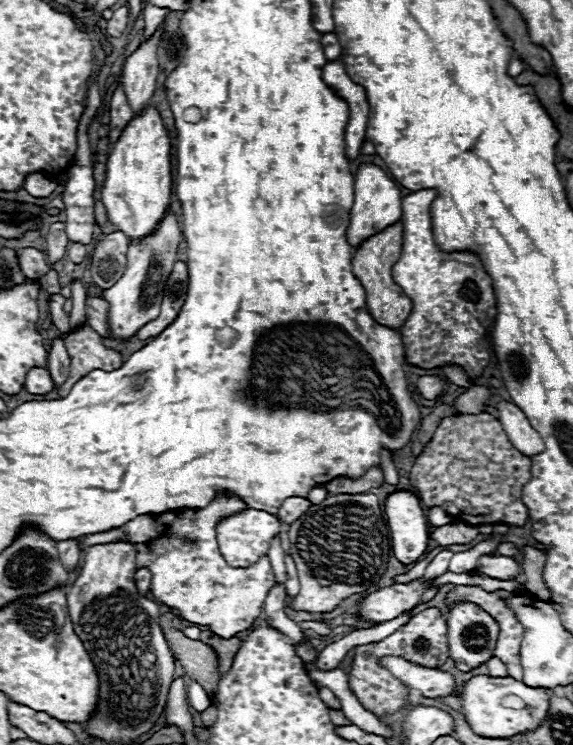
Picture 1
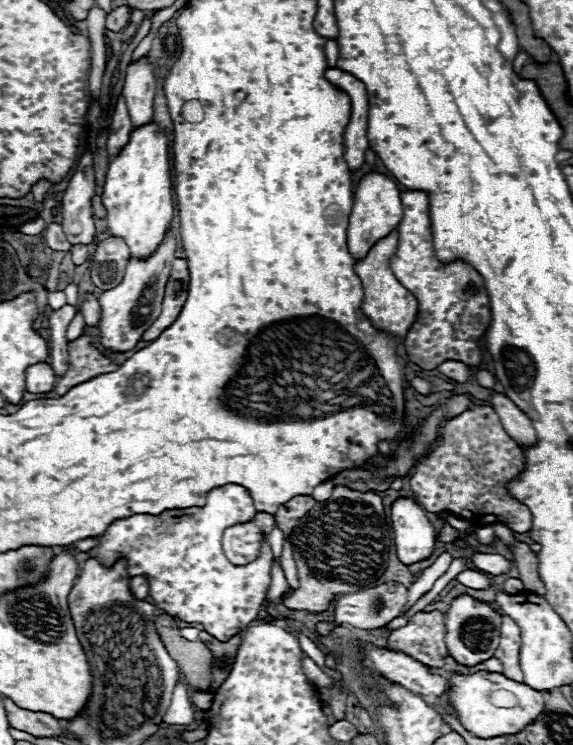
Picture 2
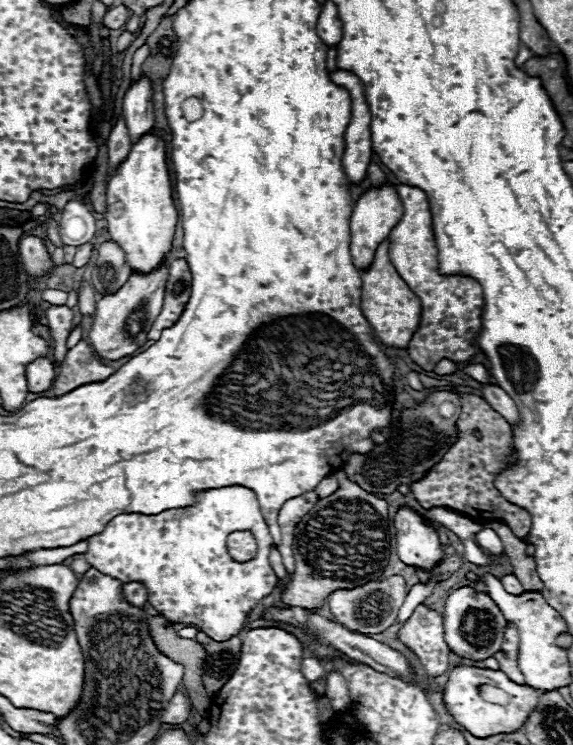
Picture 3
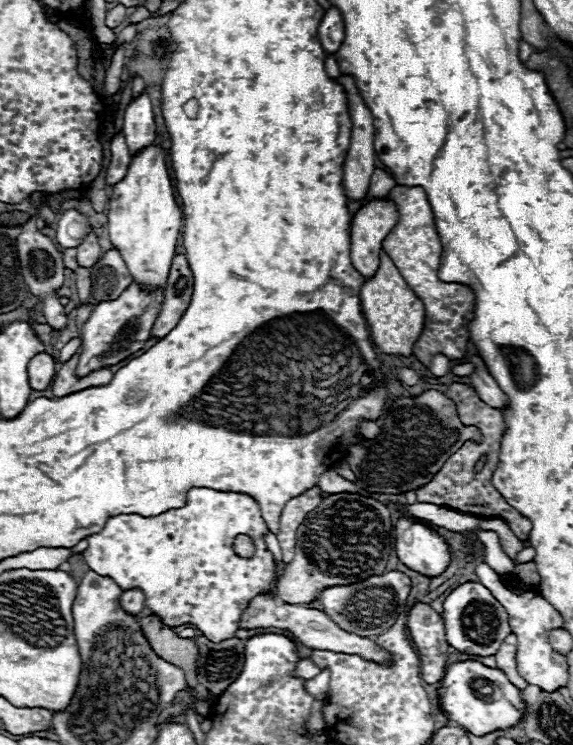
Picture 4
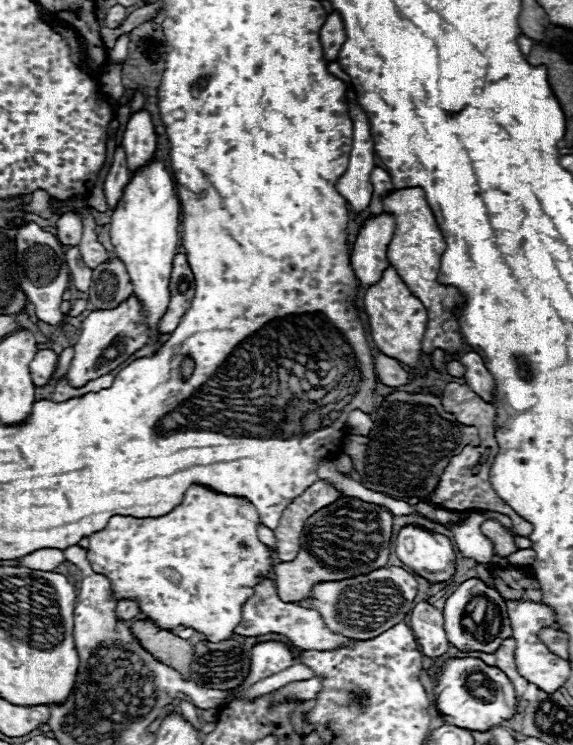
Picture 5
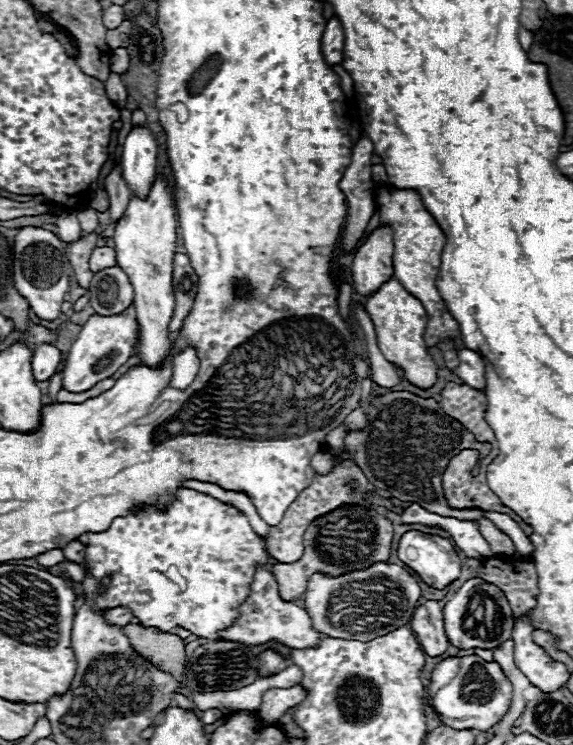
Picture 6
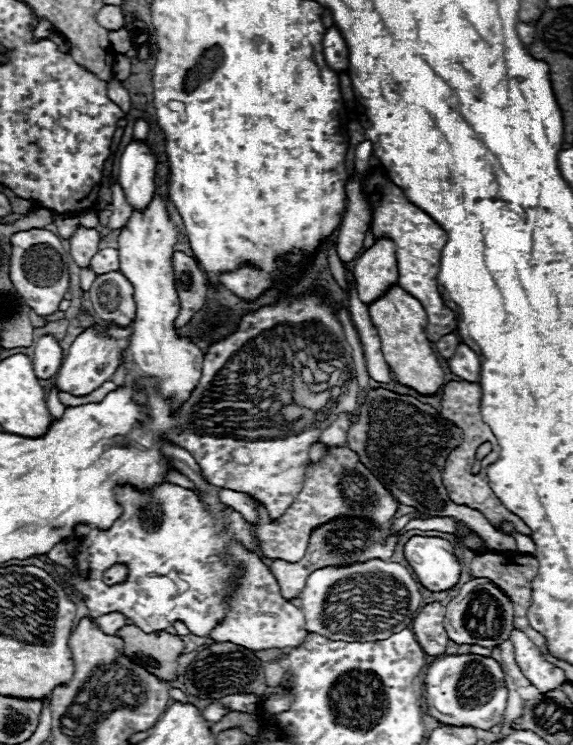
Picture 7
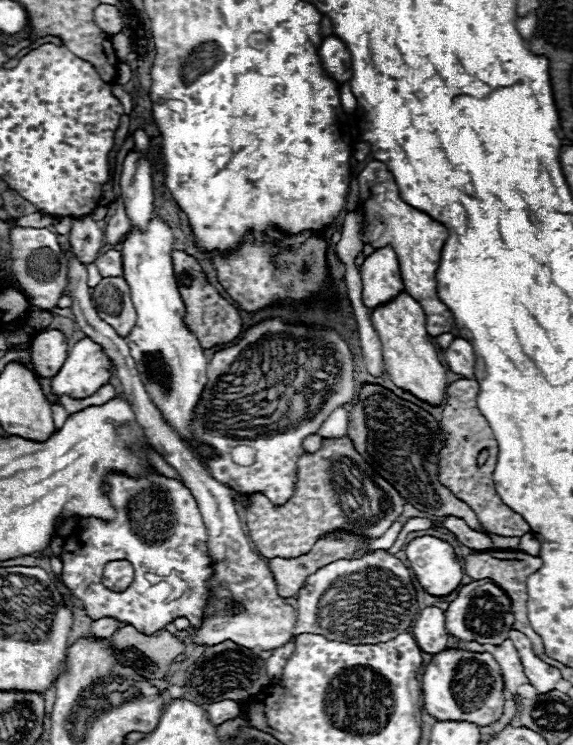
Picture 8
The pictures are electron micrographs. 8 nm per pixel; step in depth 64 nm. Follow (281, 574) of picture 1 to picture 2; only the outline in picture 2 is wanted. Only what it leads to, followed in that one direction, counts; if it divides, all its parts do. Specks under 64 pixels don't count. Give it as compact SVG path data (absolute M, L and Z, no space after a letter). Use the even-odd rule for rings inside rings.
M277 527L274 528L268 535L268 542L270 544L274 559L279 561L280 558L276 558L276 557L281 556L283 549L284 537L282 531Z

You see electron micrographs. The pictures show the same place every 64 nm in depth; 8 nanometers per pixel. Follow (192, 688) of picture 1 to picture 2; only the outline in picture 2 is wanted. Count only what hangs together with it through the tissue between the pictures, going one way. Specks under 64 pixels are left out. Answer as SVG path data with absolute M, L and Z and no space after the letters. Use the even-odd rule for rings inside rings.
M198 692L198 694L192 694L192 702L194 706L198 706L200 710L208 710L212 706L212 692Z

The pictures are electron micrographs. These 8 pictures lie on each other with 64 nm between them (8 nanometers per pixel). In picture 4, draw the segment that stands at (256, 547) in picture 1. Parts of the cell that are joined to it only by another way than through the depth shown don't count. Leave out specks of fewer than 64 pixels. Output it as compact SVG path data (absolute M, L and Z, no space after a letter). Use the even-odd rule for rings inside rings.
M240 534L240 536L236 536L236 540L234 540L234 550L236 550L238 556L248 558L248 556L254 554L254 544L252 544L252 540L250 540L248 536Z

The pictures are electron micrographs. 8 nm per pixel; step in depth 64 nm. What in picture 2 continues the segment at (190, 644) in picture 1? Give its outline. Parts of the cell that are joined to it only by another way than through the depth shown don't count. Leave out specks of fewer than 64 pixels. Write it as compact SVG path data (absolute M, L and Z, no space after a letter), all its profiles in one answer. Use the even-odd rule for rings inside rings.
M160 614L154 620L156 632L164 644L164 648L170 652L170 656L180 664L180 670L184 674L186 686L190 692L194 690L210 690L212 680L212 652L202 642L190 642L180 636L178 628L174 626L174 618L168 614Z

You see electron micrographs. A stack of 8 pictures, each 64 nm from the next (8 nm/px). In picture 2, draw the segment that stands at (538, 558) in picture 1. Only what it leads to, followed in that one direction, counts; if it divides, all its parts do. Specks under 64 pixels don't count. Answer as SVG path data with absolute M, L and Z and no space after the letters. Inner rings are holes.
M492 524L492 528L494 528L496 536L498 536L498 538L508 546L508 550L512 552L512 562L514 562L514 566L516 566L516 570L518 570L518 578L522 580L524 590L544 596L546 590L544 590L544 584L542 584L542 580L540 580L540 576L538 576L538 556L536 556L536 552L532 552L532 550L528 548L528 544L518 542L518 540L512 536L510 528L506 528L504 524Z

